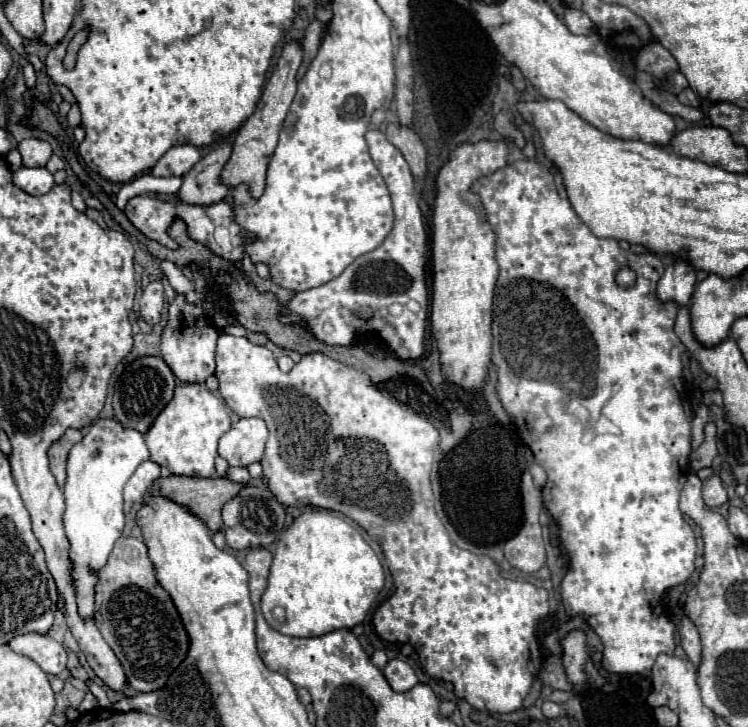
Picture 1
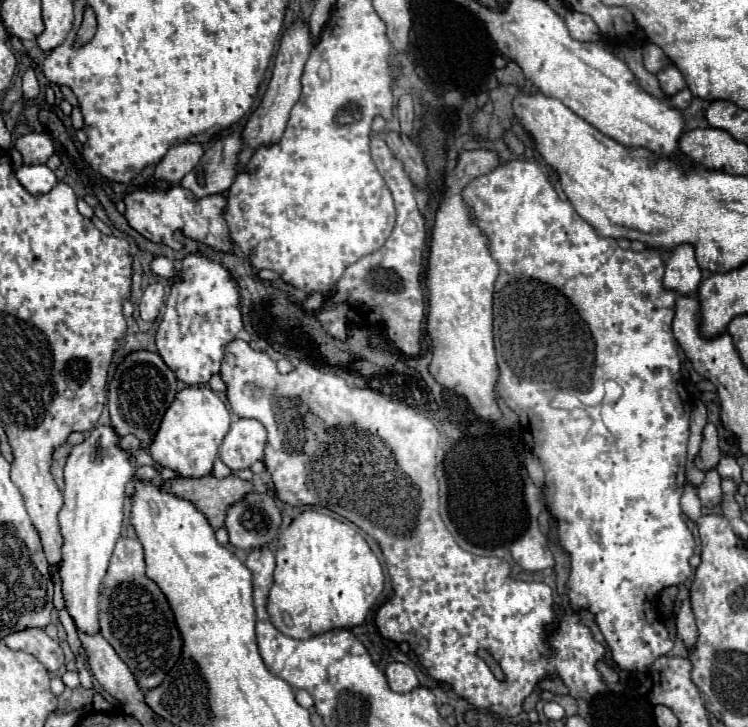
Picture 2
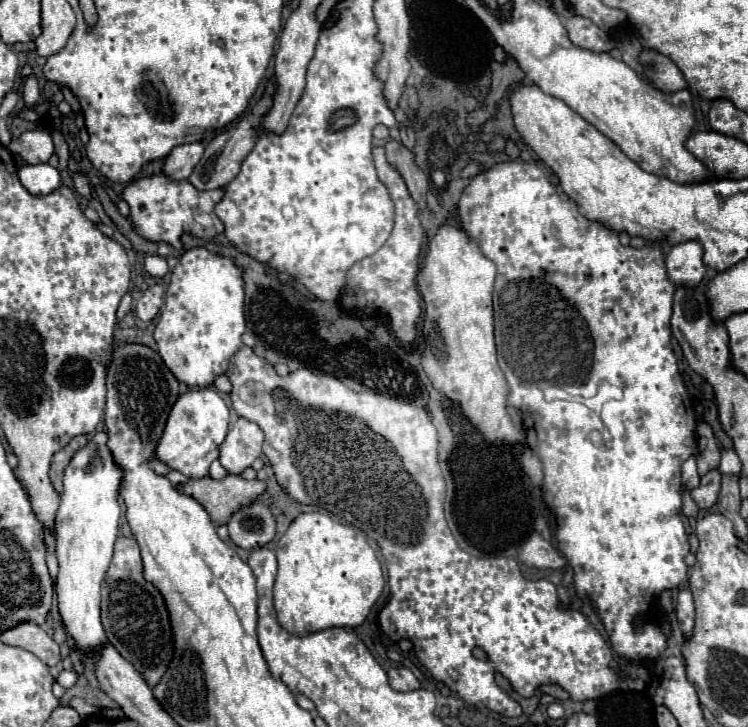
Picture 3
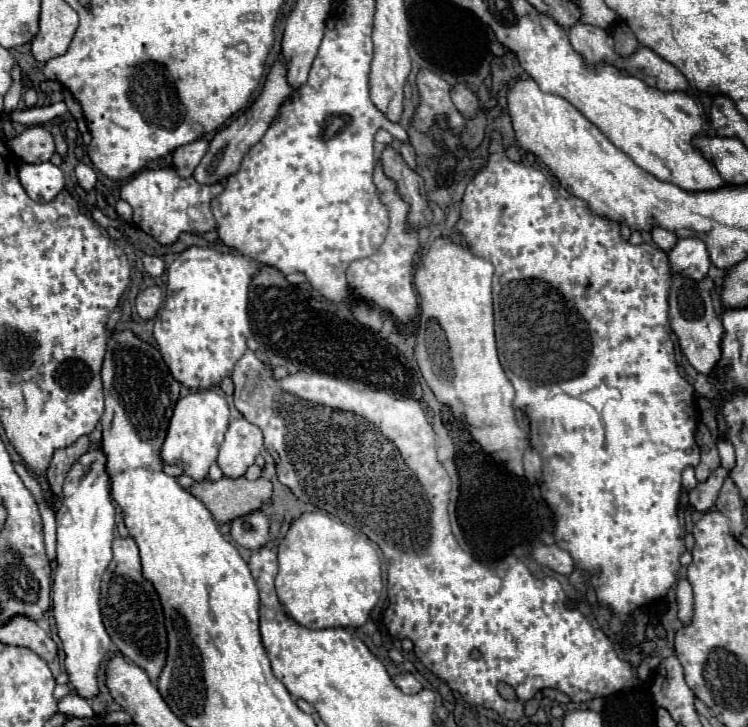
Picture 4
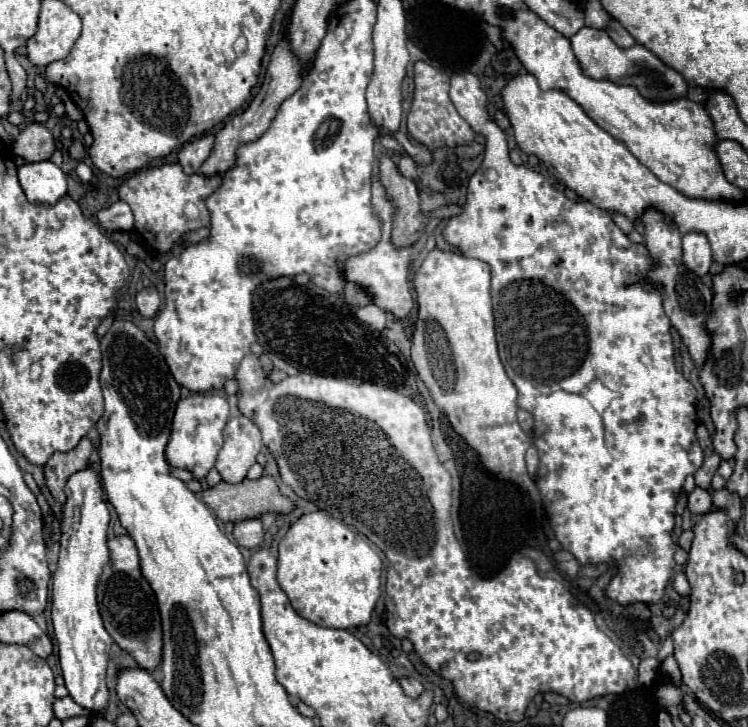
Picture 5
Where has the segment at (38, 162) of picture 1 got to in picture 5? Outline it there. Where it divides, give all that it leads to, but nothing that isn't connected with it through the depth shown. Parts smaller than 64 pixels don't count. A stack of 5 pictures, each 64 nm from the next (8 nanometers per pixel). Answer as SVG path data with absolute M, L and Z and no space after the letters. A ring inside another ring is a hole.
M28 124L20 136L18 144L14 140L14 154L22 156L26 162L42 162L48 160L54 152L54 138L44 124Z

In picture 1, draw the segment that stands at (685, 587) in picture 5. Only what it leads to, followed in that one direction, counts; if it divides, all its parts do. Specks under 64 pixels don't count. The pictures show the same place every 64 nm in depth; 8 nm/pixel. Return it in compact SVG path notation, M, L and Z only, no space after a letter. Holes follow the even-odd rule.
M682 616L682 624L680 624L680 644L686 650L688 658L692 660L692 664L700 664L700 636L696 626L692 624L692 620L688 616Z

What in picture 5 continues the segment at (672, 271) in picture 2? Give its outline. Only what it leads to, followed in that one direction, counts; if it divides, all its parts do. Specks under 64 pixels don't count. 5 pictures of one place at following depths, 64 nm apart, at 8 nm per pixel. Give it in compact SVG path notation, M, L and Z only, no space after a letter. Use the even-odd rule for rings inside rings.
M688 232L682 238L684 246L684 264L698 276L708 274L712 264L712 250L708 238L702 232Z

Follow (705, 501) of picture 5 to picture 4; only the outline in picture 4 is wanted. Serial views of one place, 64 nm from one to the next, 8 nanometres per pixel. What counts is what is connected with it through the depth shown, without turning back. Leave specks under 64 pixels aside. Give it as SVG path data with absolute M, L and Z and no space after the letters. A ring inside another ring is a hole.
M720 466L716 472L712 472L706 482L698 484L698 486L688 494L688 496L690 496L690 506L692 506L694 510L698 510L698 512L708 512L708 510L714 506L714 500L716 500L716 496L718 496L718 492L720 492L720 488L722 488L722 484L724 484L724 480L726 480L728 474L730 474L730 472L724 470L722 466Z

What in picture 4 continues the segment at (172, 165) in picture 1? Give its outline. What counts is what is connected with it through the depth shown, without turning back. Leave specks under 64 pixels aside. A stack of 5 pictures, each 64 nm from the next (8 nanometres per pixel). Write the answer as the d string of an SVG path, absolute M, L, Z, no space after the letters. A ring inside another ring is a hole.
M200 138L200 140L194 140L186 146L180 146L176 152L174 152L174 166L180 170L180 176L182 178L190 178L194 168L200 164L202 156L208 152L208 146L210 142Z

